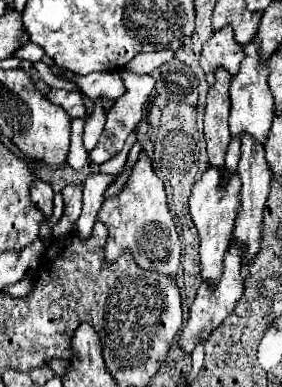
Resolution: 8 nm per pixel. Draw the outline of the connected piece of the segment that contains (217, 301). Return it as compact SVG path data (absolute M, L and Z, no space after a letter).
M232 239L230 247L228 247L228 251L226 251L226 259L224 259L224 273L222 273L220 281L216 283L216 287L210 289L206 283L200 285L200 289L198 289L198 293L196 293L196 299L194 299L194 303L190 305L190 317L188 317L186 325L184 325L182 337L180 337L180 341L178 341L178 345L180 345L184 351L192 353L194 345L196 345L198 341L204 341L204 339L234 311L236 301L242 297L242 291L244 291L244 269L246 269L246 265L244 265L244 253L246 253L244 243Z

